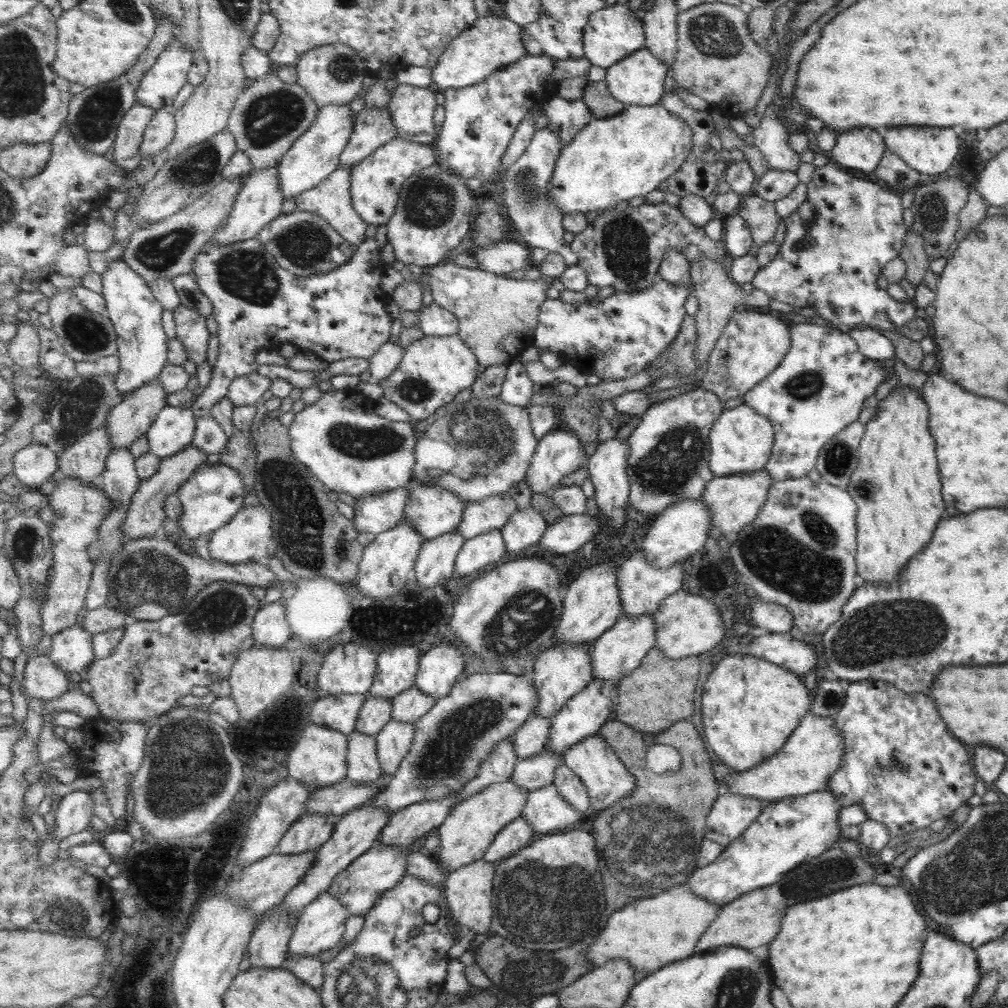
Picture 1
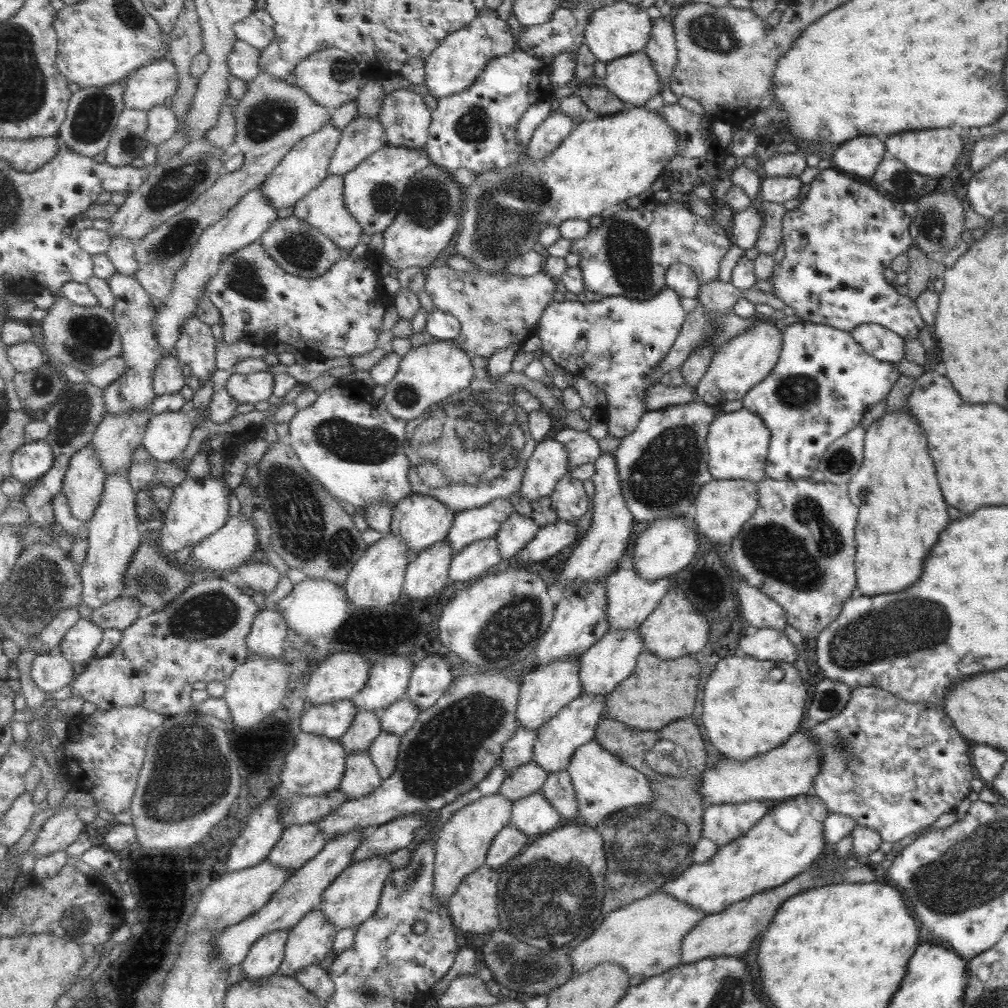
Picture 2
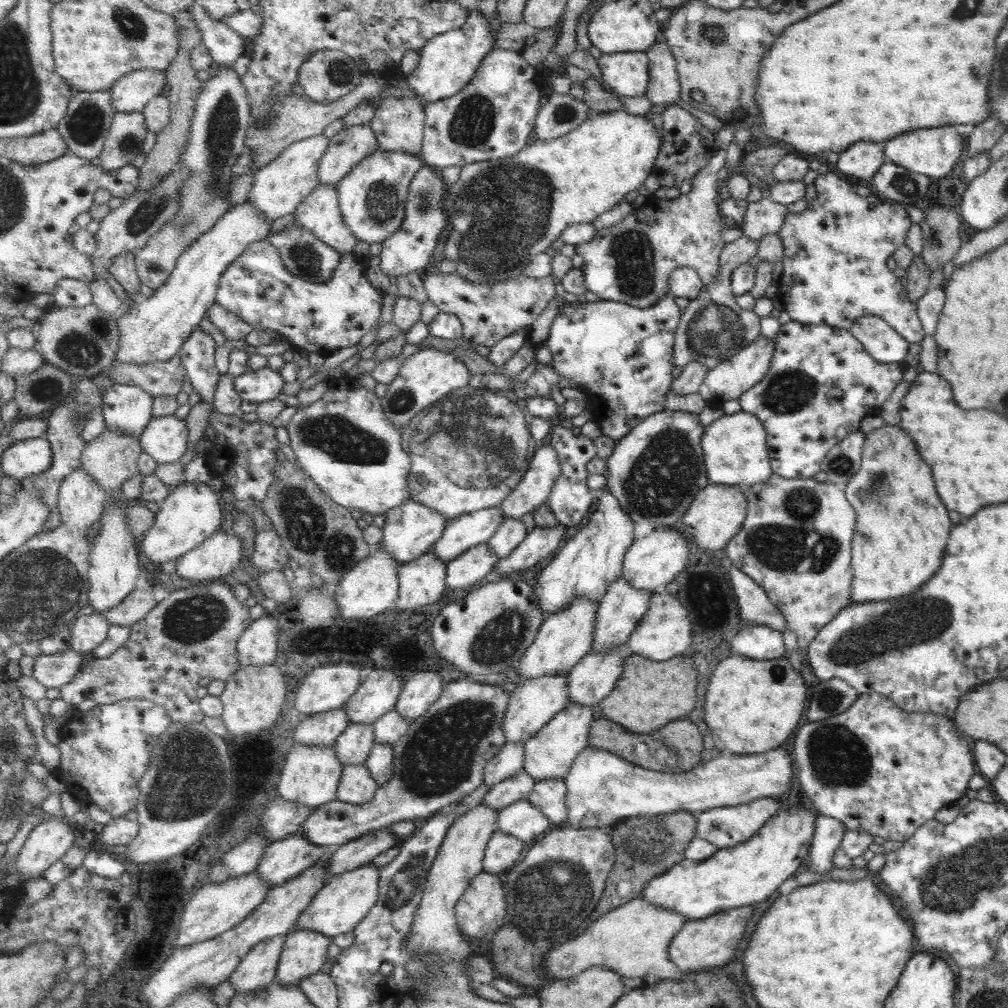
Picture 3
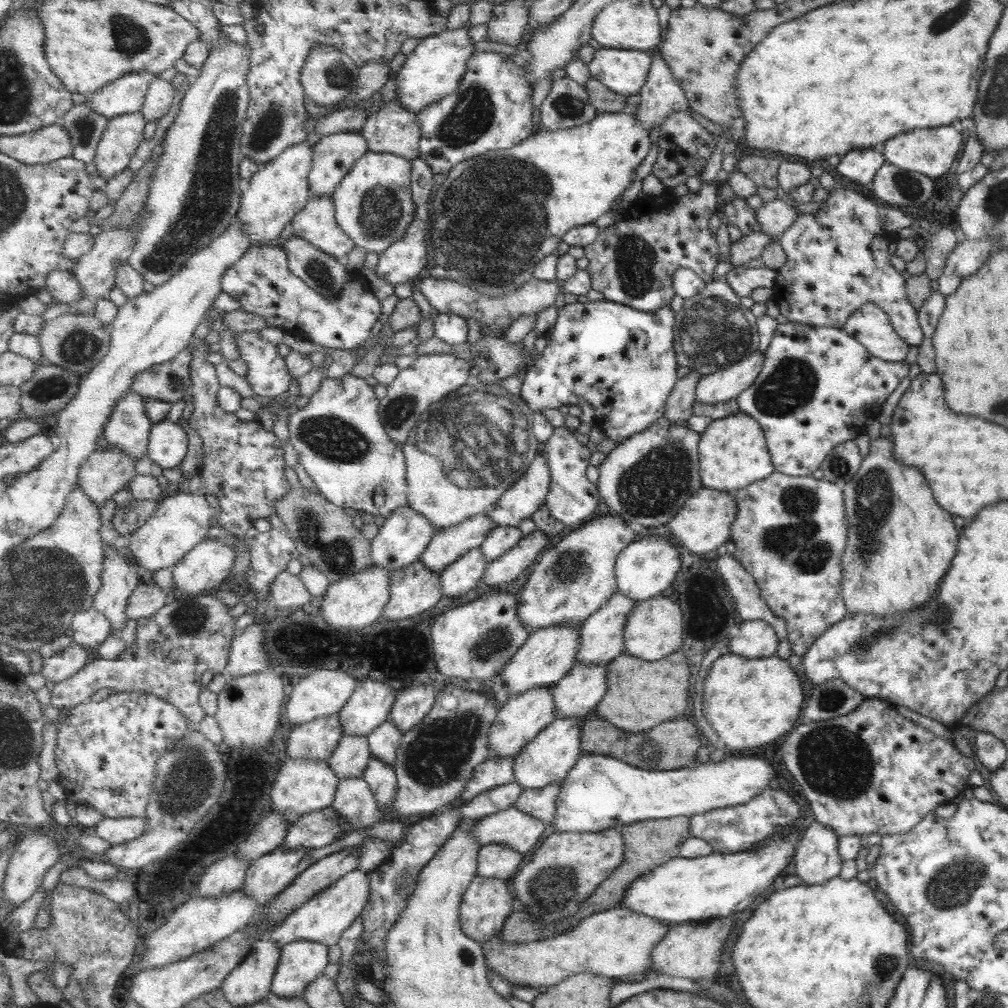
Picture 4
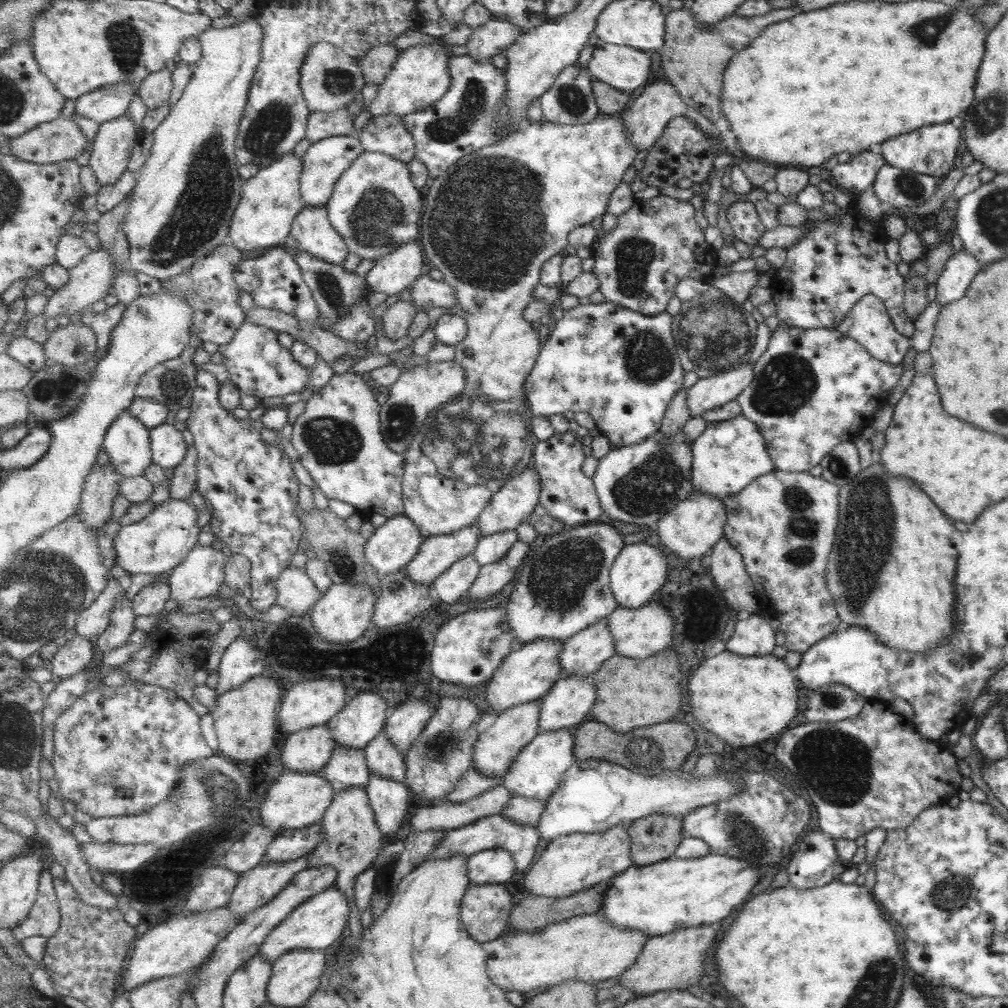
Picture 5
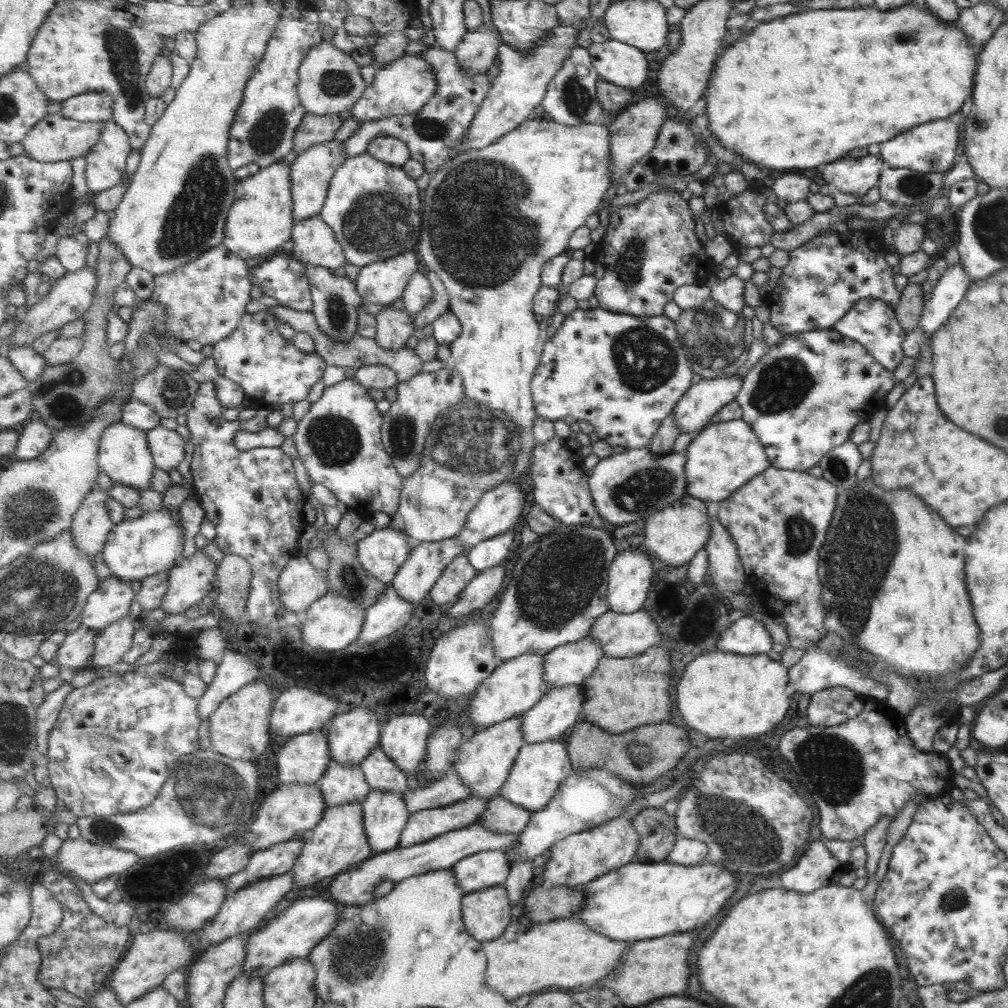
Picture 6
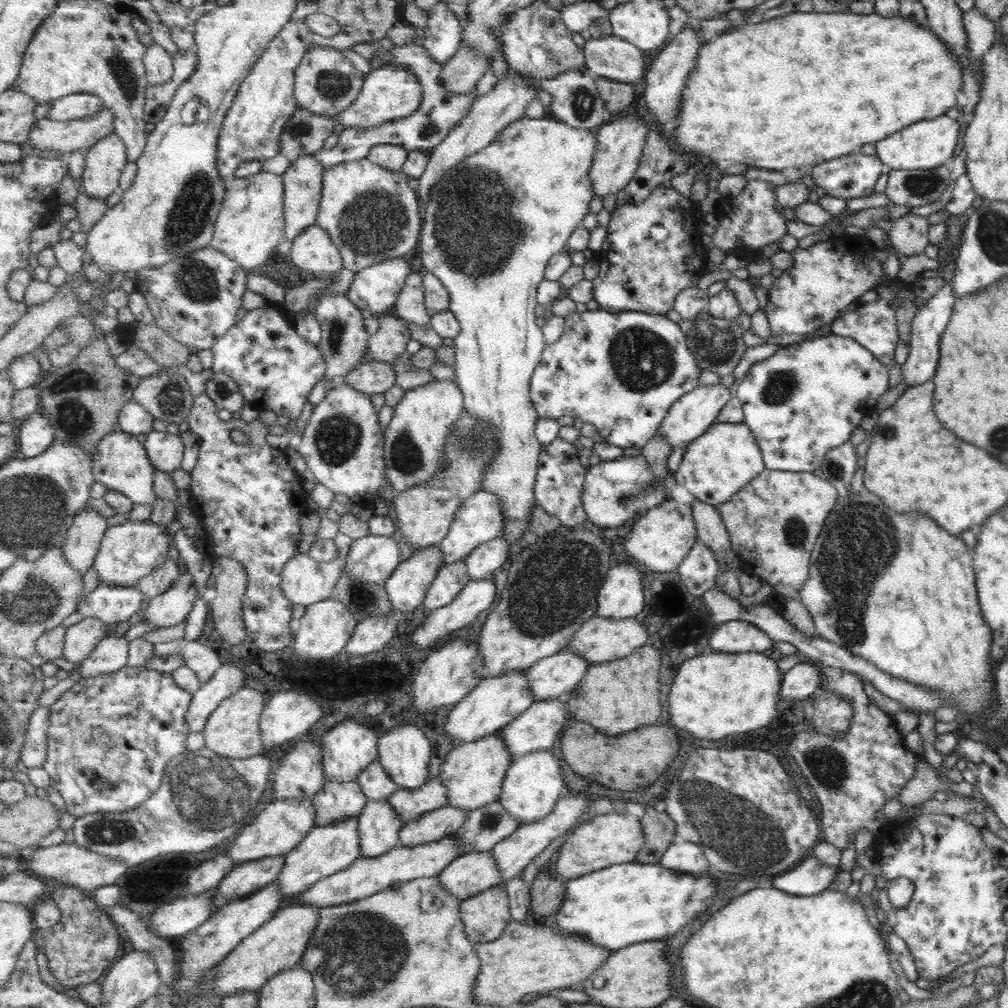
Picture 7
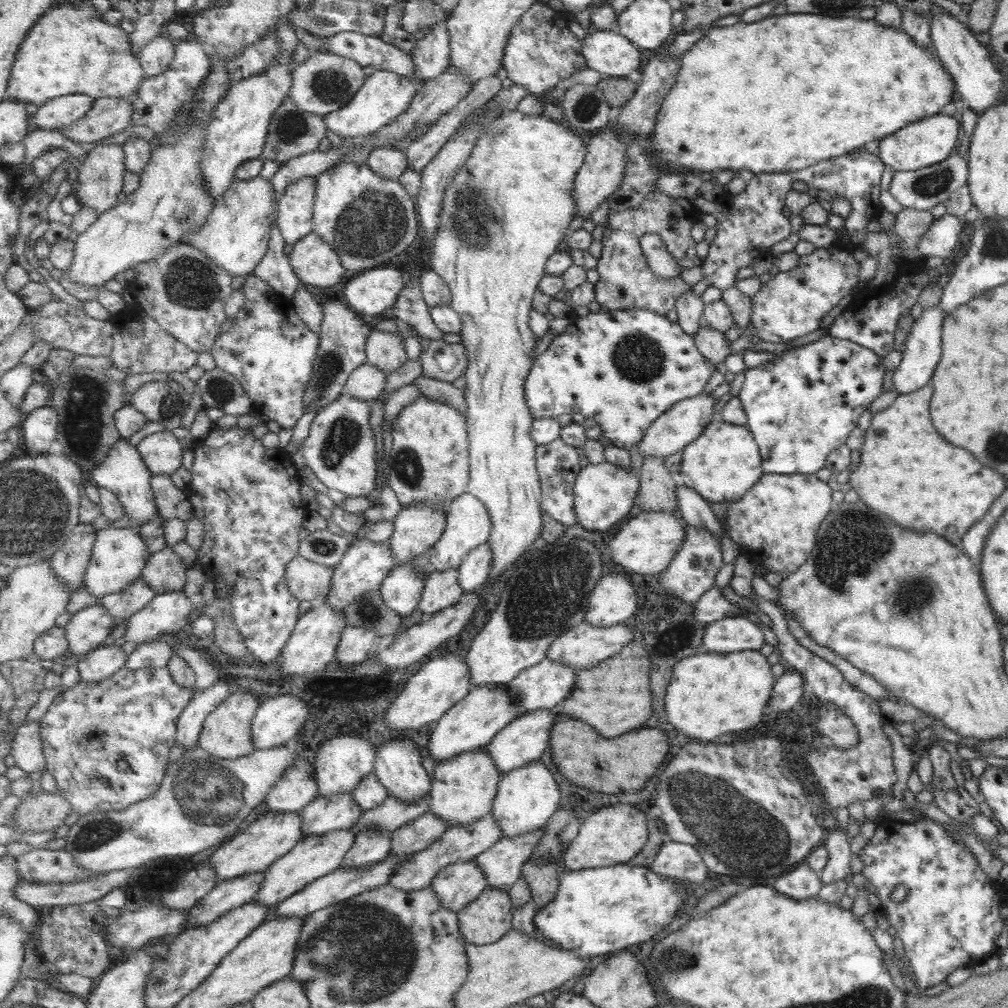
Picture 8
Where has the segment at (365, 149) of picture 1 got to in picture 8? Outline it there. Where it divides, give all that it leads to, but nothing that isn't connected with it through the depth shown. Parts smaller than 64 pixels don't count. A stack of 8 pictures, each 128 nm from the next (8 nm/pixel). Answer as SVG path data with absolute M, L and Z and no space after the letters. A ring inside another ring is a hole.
M316 177L297 179L278 203L277 225L289 244L299 243L313 233L317 182Z

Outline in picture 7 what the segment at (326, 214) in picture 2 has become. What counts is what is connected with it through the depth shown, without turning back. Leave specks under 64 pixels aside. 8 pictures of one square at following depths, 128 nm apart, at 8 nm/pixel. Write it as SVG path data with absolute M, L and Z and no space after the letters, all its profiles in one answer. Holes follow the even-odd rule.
M315 224L293 240L287 259L303 275L323 279L323 274L335 274L343 268L344 257L332 236Z

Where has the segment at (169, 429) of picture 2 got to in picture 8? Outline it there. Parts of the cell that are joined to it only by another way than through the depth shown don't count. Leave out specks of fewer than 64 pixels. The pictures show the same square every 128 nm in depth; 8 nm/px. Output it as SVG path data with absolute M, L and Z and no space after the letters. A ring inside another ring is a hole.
M170 431L146 436L137 445L152 475L173 475L183 467L183 446Z

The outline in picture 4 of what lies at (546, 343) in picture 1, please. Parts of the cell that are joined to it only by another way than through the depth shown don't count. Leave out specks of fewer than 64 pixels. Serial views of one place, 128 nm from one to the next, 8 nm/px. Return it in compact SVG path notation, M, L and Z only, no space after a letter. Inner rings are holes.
M605 298L600 301L587 301L585 303L576 302L575 304L565 304L557 310L558 316L555 325L549 331L549 342L544 347L544 353L541 356L533 356L532 361L528 364L523 373L523 381L521 386L522 400L533 408L533 414L542 413L548 410L556 409L560 406L578 405L580 402L586 402L595 410L597 424L601 426L601 431L605 433L606 437L614 440L617 444L626 441L629 437L633 437L639 432L648 431L657 420L664 418L666 408L668 407L669 396L672 395L673 388L676 387L679 376L677 376L677 368L680 364L677 358L677 353L674 347L674 330L677 320L677 312L673 311L671 306L659 307L653 312L643 312L641 309L636 309L626 304L619 304L617 302L609 301Z

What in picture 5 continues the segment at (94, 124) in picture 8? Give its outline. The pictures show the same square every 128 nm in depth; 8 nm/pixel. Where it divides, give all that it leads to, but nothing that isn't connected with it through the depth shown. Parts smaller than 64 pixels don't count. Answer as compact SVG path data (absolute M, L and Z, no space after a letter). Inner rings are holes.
M70 116L40 124L23 136L9 138L11 155L37 164L76 159L88 147L88 136Z

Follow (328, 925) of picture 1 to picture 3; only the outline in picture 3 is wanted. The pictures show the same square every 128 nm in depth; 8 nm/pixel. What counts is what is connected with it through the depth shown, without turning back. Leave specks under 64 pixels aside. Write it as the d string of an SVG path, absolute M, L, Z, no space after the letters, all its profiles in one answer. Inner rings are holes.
M313 929L291 930L286 935L284 952L278 966L277 982L285 986L298 986L309 975L315 975L327 964L329 959L329 946L332 940L325 933Z

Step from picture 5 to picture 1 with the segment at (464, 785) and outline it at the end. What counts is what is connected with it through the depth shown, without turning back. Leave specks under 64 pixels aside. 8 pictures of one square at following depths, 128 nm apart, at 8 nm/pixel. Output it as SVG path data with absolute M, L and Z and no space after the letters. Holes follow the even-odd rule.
M533 715L517 730L514 737L515 752L519 759L526 759L543 752L552 733L551 717Z

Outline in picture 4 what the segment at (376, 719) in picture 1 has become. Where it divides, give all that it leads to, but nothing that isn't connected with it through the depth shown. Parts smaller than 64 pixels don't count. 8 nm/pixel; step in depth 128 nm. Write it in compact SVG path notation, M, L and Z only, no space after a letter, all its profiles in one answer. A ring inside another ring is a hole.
M344 735L336 751L326 761L340 780L347 777L361 778L365 774L372 755L367 737Z

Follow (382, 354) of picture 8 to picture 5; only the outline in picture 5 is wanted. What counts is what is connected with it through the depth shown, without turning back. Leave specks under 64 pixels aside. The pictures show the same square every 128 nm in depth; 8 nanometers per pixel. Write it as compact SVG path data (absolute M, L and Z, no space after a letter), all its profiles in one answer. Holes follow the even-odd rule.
M407 296L387 307L383 318L383 334L396 341L407 337L420 309Z

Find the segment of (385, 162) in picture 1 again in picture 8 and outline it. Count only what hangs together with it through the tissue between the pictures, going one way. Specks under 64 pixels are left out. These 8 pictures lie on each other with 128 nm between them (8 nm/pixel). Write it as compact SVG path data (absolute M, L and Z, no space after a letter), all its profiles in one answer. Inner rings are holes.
M366 162L339 163L317 180L313 233L332 245L345 268L354 274L389 262L419 238L416 200L399 181L377 174Z

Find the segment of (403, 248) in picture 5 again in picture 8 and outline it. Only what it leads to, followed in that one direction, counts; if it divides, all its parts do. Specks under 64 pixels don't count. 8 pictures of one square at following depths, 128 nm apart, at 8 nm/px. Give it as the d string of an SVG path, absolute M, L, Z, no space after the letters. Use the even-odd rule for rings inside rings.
M382 266L381 268L372 268L355 273L346 283L344 296L348 304L360 315L368 314L375 319L379 319L397 302L398 296L404 290L405 284L405 272L403 272L402 268Z

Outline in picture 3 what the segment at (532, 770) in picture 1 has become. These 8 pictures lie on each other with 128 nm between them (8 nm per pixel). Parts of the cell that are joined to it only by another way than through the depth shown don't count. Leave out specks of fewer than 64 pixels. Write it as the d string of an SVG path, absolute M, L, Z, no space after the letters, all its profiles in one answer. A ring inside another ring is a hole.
M523 770L499 784L493 785L483 803L500 811L510 804L527 799L535 787L536 780Z

